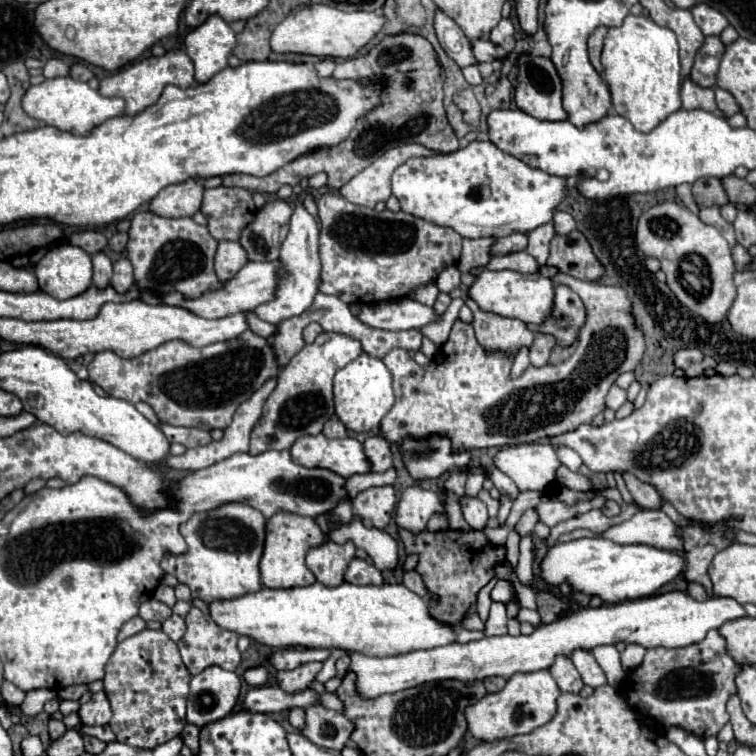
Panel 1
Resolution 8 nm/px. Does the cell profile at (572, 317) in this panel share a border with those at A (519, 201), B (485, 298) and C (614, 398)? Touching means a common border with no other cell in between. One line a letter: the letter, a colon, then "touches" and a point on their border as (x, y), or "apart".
A: apart
B: touches (549, 312)
C: apart

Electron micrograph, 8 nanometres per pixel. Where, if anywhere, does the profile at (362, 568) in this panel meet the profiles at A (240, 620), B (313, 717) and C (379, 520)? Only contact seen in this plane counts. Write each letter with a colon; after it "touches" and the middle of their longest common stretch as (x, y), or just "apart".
A: touches (363, 584)
B: apart
C: apart

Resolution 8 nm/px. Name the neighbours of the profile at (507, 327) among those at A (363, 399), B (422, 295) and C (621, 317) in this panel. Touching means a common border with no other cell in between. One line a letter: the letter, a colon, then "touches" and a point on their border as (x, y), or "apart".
A: apart
B: apart
C: touches (486, 349)

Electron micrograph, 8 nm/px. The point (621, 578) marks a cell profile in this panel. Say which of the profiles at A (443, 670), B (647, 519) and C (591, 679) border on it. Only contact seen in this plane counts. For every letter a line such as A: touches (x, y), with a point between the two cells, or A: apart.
A: touches (632, 599)
B: touches (641, 543)
C: apart

